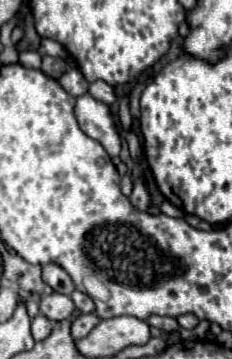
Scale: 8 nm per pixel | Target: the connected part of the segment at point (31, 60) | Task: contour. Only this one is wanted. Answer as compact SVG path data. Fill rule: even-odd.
M22 51L19 54L19 62L21 62L25 68L41 68L42 57L39 56L37 51Z

